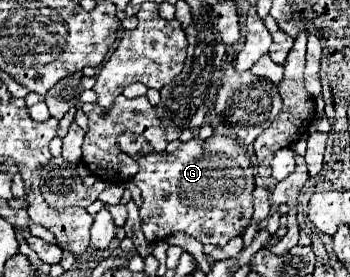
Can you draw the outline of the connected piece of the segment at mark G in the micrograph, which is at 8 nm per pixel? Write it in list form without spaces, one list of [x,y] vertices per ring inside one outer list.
[[[124,133],[120,135],[120,149],[126,151],[132,159],[138,161],[140,169],[132,177],[138,189],[142,191],[142,205],[140,205],[140,217],[142,217],[142,231],[146,235],[148,243],[164,241],[172,233],[186,233],[200,243],[212,243],[218,247],[224,247],[232,237],[240,235],[240,231],[246,227],[246,223],[252,217],[252,191],[254,191],[254,169],[252,161],[246,153],[246,149],[230,139],[214,135],[206,141],[200,141],[194,137],[188,143],[180,145],[180,153],[154,153],[150,143],[142,135]]]

